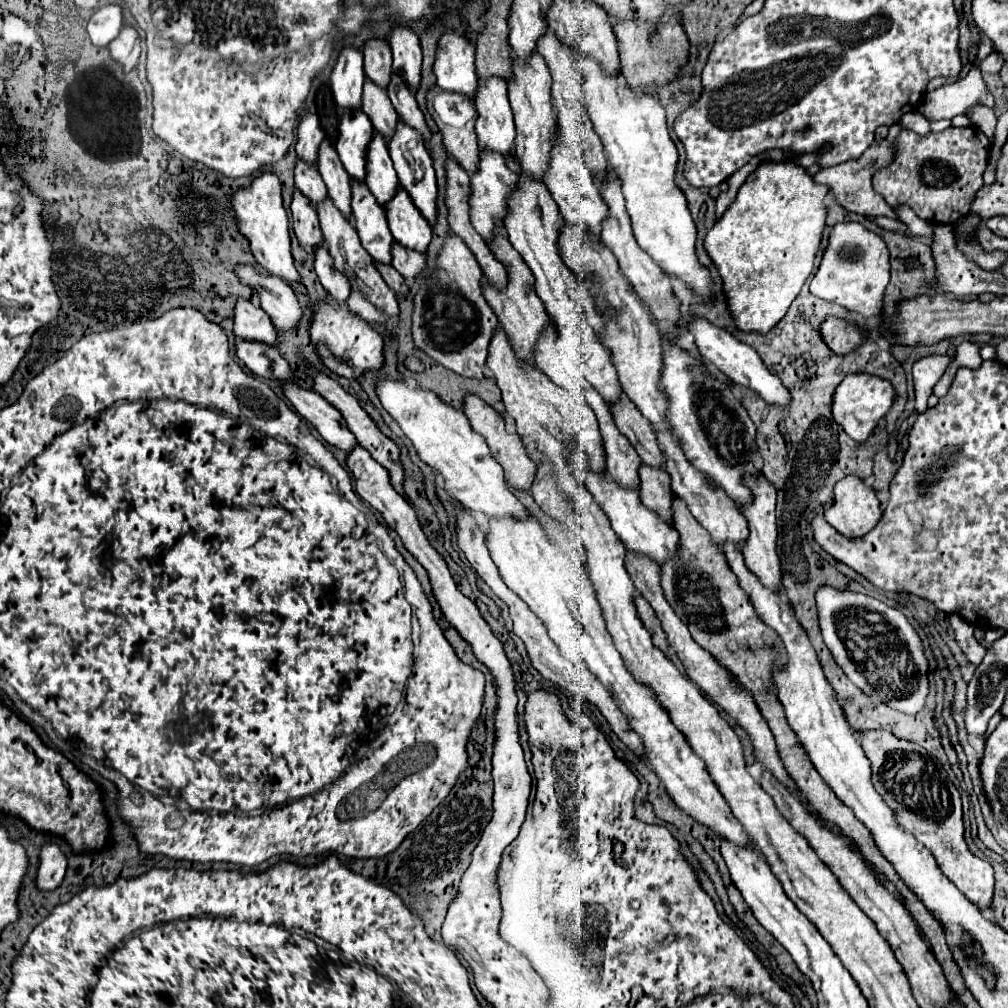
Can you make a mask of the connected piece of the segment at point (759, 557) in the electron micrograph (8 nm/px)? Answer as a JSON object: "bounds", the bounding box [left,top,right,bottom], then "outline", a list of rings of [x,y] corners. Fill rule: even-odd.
{"bounds":[743,476,781,592],"outline":[[[759,476],[759,480],[751,482],[753,490],[753,504],[743,508],[743,514],[749,522],[749,538],[743,546],[743,558],[747,568],[759,576],[761,584],[765,588],[775,588],[775,592],[781,592],[781,560],[777,554],[777,518],[775,518],[775,488],[767,482],[767,478]]]}

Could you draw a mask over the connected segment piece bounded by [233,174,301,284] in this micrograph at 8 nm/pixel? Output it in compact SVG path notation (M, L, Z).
M263 174L253 180L251 186L239 190L233 198L233 210L239 220L239 232L251 242L251 252L259 266L269 274L279 276L287 284L301 284L301 276L293 266L291 244L289 244L289 220L281 204L281 184L275 174Z

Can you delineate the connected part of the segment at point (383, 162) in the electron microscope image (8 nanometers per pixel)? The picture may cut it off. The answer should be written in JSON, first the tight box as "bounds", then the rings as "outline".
{"bounds":[367,132,399,206],"outline":[[[375,132],[373,142],[367,150],[367,188],[375,194],[379,206],[387,206],[391,196],[399,190],[399,178],[395,176],[393,162],[387,152],[387,144],[379,132]]]}

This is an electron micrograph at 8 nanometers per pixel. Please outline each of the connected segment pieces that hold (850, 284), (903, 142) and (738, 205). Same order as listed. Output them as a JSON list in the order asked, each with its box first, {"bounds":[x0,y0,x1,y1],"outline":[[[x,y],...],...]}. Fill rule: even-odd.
[{"bounds":[811,222,889,330],"outline":[[[859,222],[835,224],[821,266],[811,280],[811,294],[845,306],[865,320],[867,330],[879,330],[883,322],[881,300],[889,282],[889,252],[885,242]]]},{"bounds":[873,126,989,224],"outline":[[[951,126],[927,136],[901,128],[893,148],[893,162],[875,172],[873,190],[881,194],[891,208],[905,204],[923,220],[957,224],[969,214],[971,200],[983,186],[989,148],[989,138],[975,126]]]},{"bounds":[705,148,829,332],"outline":[[[785,148],[783,154],[787,156],[785,160],[773,162],[771,158],[765,158],[747,176],[731,208],[727,208],[727,212],[717,220],[717,224],[709,230],[705,238],[705,250],[719,268],[729,310],[735,316],[737,328],[745,332],[749,330],[769,332],[785,316],[791,302],[801,292],[801,286],[813,272],[815,256],[819,252],[827,220],[825,198],[829,194],[829,188],[825,184],[815,184],[807,168],[803,168],[793,160],[791,150]]]}]

